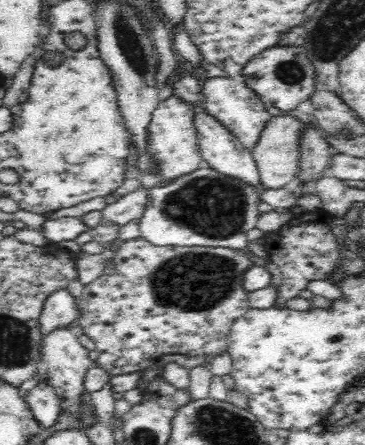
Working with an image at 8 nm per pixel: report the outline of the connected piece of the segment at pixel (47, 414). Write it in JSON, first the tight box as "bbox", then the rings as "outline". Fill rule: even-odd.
{"bbox":[24,383,63,429],"outline":[[[47,383],[38,384],[28,392],[24,399],[33,414],[34,420],[43,425],[44,429],[53,427],[63,413],[59,406],[60,397],[55,394],[52,386]]]}

